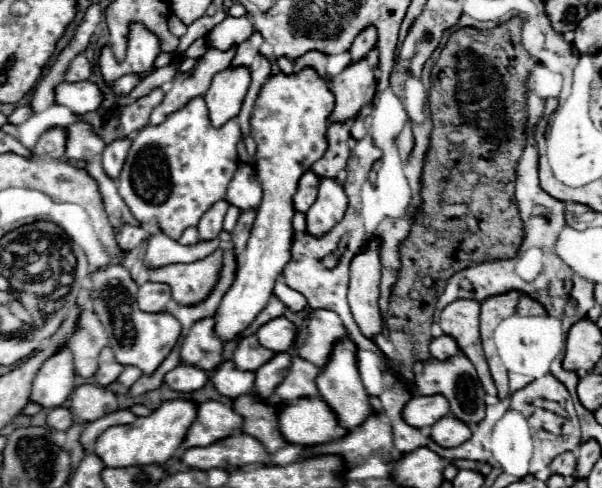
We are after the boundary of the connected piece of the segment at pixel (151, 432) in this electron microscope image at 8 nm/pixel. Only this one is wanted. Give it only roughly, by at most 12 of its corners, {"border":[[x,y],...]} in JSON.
{"border":[[192,401],[106,429],[104,467],[162,465],[196,419]]}

